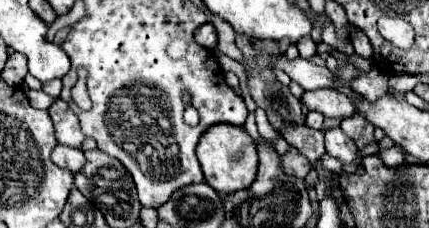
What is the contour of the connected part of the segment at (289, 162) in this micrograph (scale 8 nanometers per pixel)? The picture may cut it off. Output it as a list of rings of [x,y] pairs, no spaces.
[[[291,147],[285,155],[281,155],[281,167],[287,171],[287,175],[305,179],[305,175],[311,171],[311,163],[305,155],[301,155],[295,147]]]

